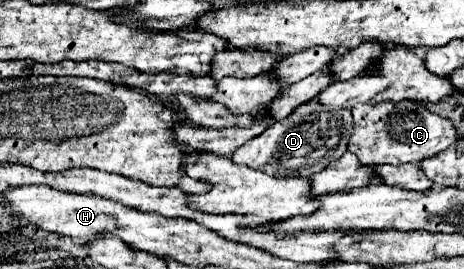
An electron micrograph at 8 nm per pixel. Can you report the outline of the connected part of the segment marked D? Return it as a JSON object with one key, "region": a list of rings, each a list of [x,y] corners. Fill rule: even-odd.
{"region":[[[312,99],[296,107],[286,119],[272,123],[256,139],[250,139],[246,145],[238,147],[230,159],[234,163],[244,163],[252,169],[258,169],[270,177],[308,177],[346,153],[352,131],[354,125],[348,109],[322,107],[318,99]]]}

